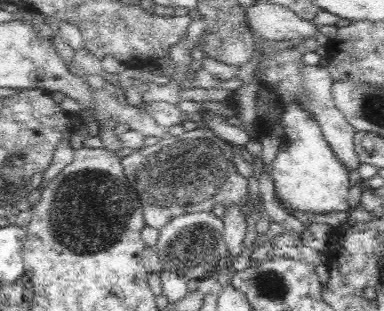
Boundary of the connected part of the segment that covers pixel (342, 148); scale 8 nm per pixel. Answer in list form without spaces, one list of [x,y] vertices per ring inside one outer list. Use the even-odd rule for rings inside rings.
[[[304,65],[300,68],[300,74],[302,74],[304,80],[309,109],[311,109],[314,120],[320,124],[322,133],[328,144],[330,144],[332,152],[334,152],[336,158],[348,168],[349,174],[354,170],[358,170],[361,163],[357,153],[353,150],[353,137],[357,131],[350,125],[350,122],[335,105],[331,93],[331,85],[333,82],[331,73],[328,71],[327,67],[321,67],[320,65]]]

